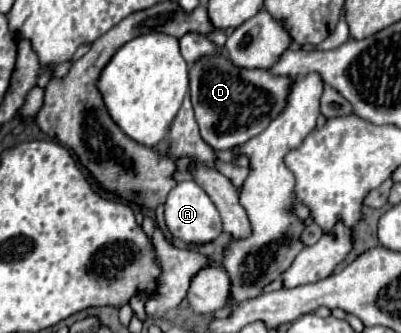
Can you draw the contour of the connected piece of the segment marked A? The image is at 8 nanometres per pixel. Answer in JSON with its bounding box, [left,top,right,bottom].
[165,181,223,243]

